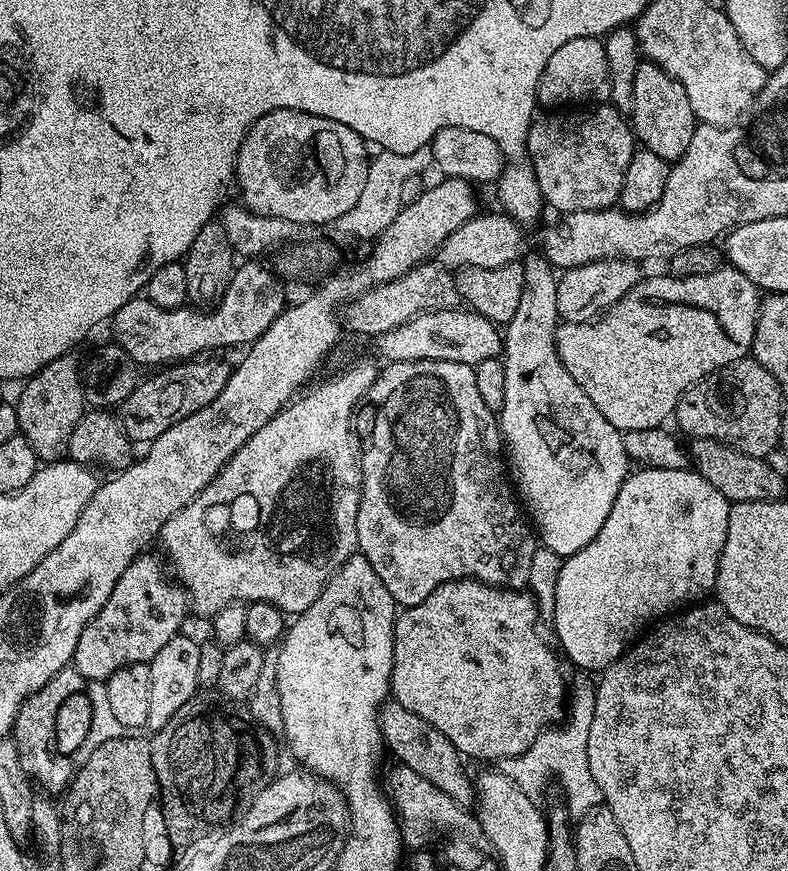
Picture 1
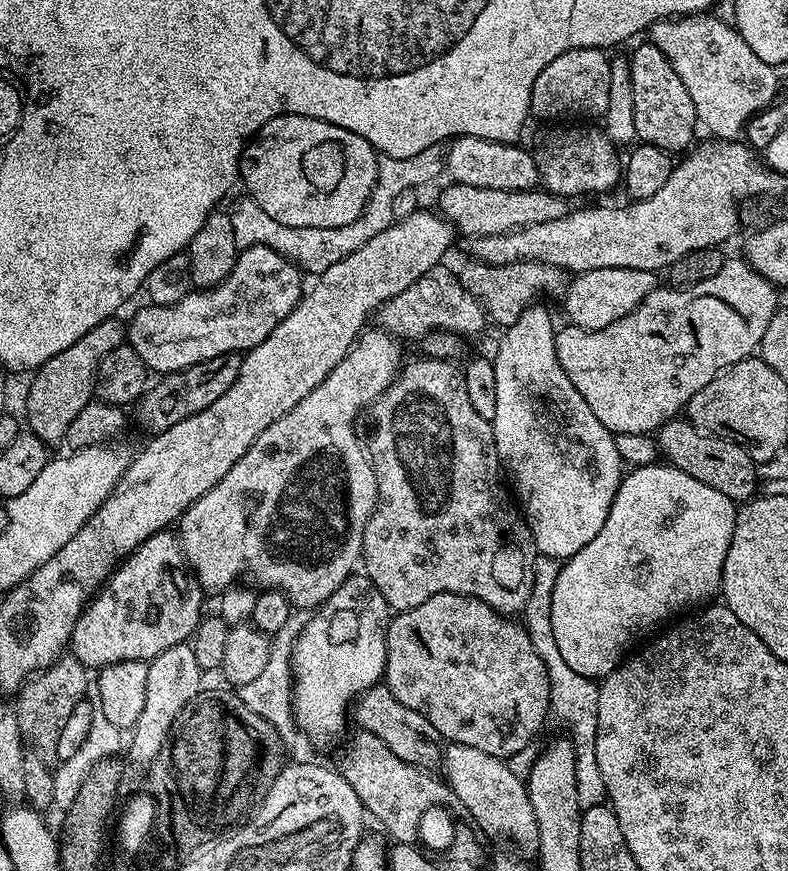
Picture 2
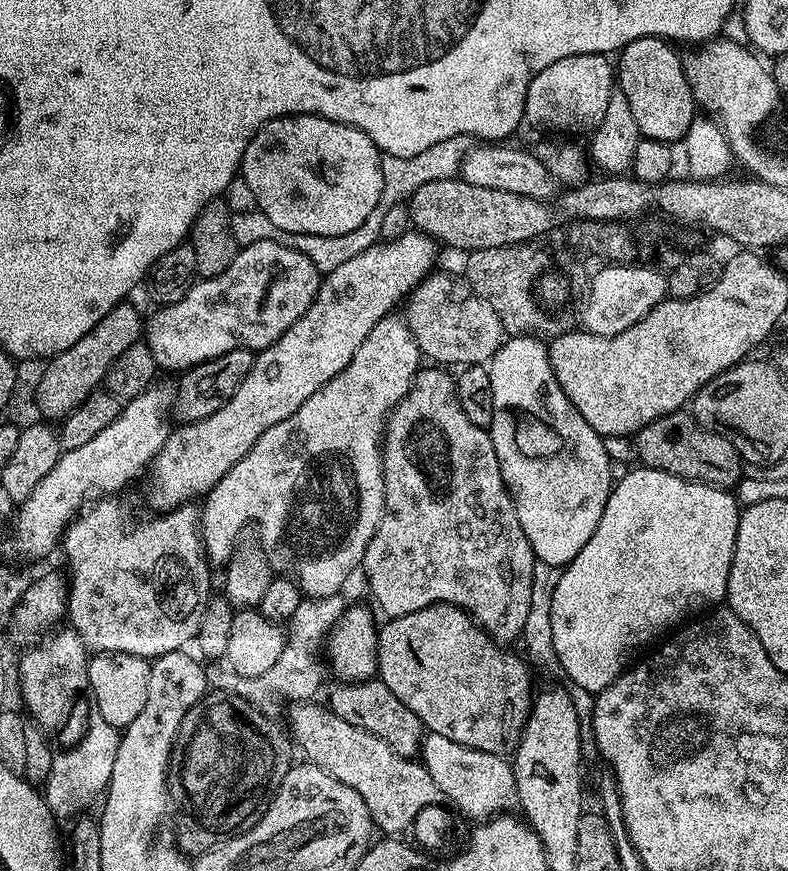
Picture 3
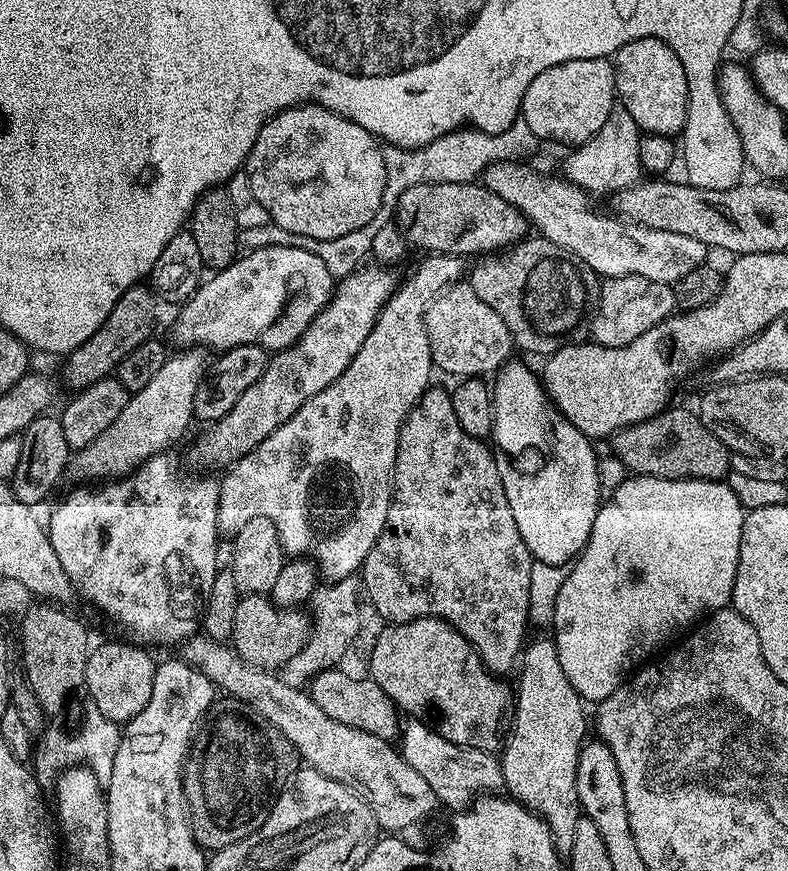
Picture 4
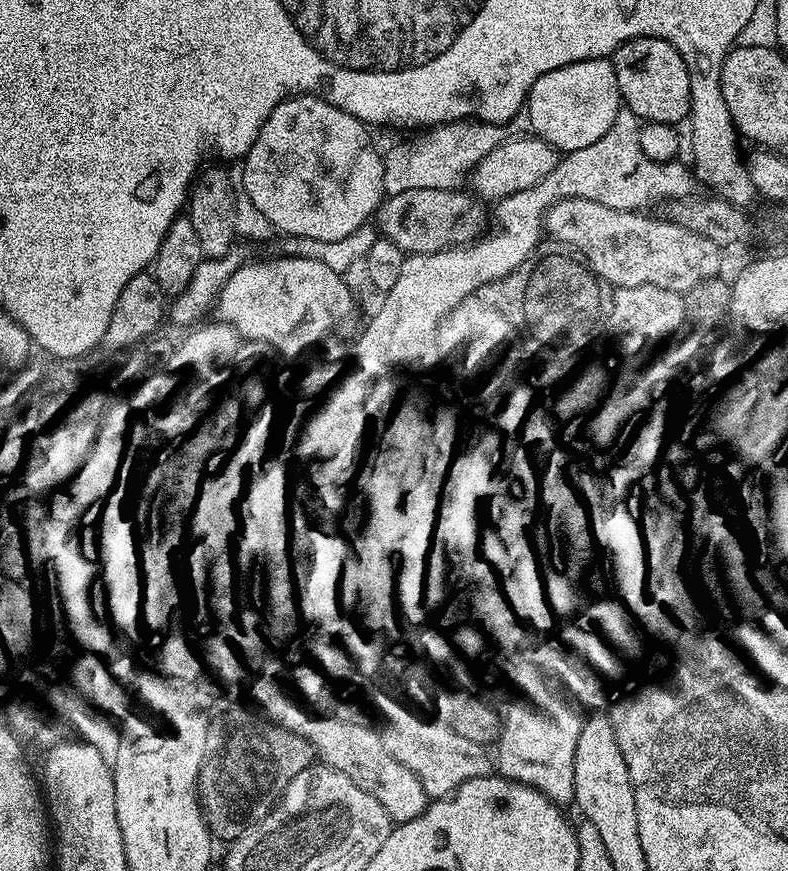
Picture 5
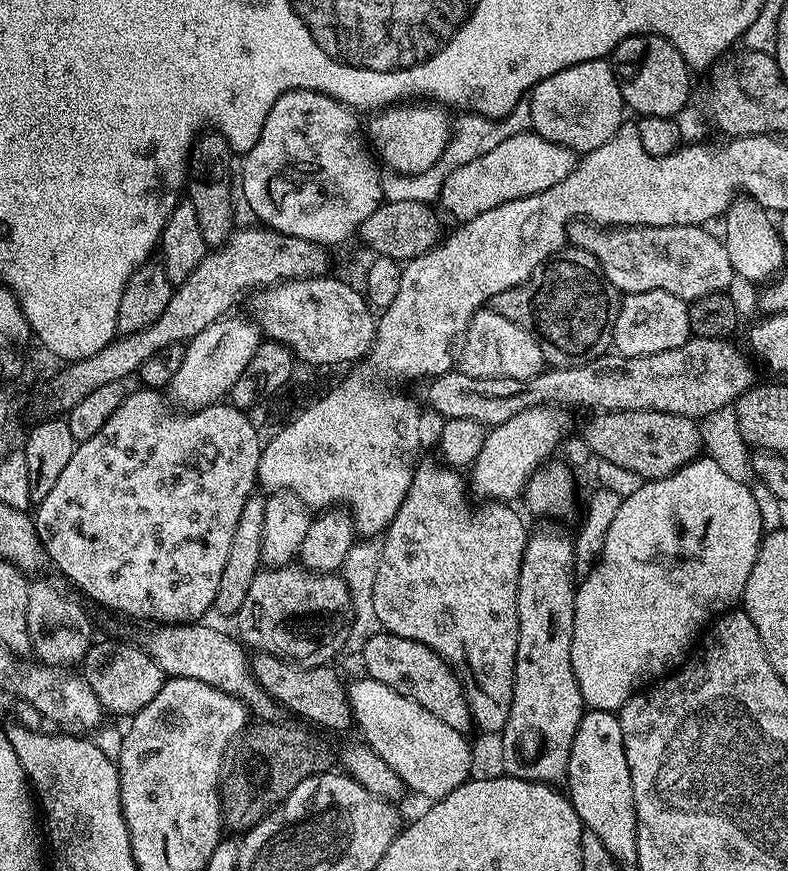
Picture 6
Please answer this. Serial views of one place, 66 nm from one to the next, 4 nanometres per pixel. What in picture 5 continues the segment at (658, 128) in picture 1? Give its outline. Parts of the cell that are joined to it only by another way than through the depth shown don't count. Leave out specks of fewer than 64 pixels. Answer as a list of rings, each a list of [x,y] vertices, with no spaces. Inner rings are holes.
[[[635,36],[616,49],[610,57],[620,87],[623,107],[642,122],[679,125],[687,121],[692,108],[690,98],[690,74],[682,54],[662,38]]]

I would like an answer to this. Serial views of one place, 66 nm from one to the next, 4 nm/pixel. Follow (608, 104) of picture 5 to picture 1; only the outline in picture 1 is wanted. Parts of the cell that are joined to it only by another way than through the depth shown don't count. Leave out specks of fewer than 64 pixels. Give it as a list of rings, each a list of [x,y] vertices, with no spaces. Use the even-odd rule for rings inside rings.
[[[599,37],[574,38],[566,42],[550,56],[539,86],[536,88],[537,103],[539,105],[564,106],[566,102],[603,103],[611,99],[610,76],[607,65],[606,52],[603,41]]]

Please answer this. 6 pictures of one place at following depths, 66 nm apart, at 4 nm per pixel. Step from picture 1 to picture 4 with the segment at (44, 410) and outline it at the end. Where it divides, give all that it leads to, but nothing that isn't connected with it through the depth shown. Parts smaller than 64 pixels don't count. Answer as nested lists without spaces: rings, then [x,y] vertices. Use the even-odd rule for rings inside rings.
[[[137,286],[126,290],[120,301],[110,310],[110,318],[82,346],[67,353],[64,364],[64,380],[72,390],[84,389],[88,384],[111,377],[119,369],[120,363],[138,346],[145,344],[153,335],[152,327],[156,324],[158,301],[148,286]]]

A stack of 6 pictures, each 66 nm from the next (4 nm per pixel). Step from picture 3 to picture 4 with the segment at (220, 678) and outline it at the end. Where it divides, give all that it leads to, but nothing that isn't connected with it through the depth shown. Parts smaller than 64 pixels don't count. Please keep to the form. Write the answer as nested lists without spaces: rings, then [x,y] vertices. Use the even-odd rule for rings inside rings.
[[[356,576],[335,581],[325,592],[324,589],[317,591],[314,597],[316,620],[314,616],[314,627],[309,640],[282,669],[283,678],[288,684],[305,687],[317,674],[341,663],[340,660],[345,656],[351,642],[360,634],[356,629],[360,624],[360,596],[362,600],[362,584]]]

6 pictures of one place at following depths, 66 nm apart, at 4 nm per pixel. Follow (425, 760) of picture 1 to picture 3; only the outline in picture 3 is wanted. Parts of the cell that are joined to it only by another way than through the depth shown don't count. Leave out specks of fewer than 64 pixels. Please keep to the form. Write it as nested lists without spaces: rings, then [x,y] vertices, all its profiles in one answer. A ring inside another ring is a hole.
[[[379,678],[355,682],[336,682],[328,692],[327,707],[331,715],[350,722],[370,734],[380,736],[399,756],[415,757],[420,751],[426,729],[424,723]]]

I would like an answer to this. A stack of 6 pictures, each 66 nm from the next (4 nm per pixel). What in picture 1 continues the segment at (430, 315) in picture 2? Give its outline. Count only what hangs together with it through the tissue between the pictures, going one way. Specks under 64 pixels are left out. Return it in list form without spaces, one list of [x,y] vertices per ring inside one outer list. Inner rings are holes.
[[[425,262],[390,282],[379,284],[360,296],[352,297],[342,309],[342,324],[345,329],[349,328],[360,336],[379,338],[423,312],[434,312],[437,308],[454,308],[460,303],[455,275],[439,262]]]

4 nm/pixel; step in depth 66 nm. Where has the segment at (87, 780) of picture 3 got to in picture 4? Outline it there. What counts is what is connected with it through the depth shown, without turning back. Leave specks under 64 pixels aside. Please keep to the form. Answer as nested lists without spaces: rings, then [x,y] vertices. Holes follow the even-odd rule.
[[[94,707],[87,709],[88,713],[84,716],[84,721],[80,724],[80,729],[73,736],[67,736],[64,732],[45,731],[39,737],[38,743],[34,748],[34,775],[40,787],[48,790],[55,785],[56,777],[66,768],[73,766],[83,766],[88,768],[98,778],[102,785],[108,785],[110,774],[114,770],[114,754],[118,754],[120,745],[121,725],[113,720],[107,720],[102,714],[102,710]]]

